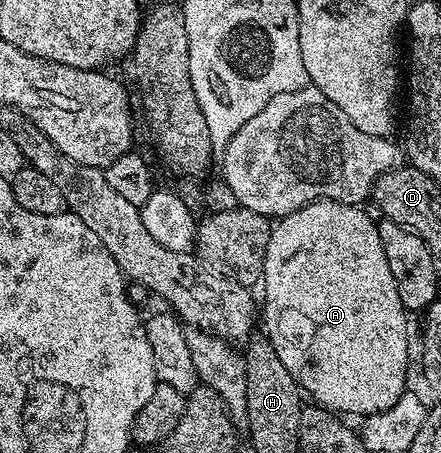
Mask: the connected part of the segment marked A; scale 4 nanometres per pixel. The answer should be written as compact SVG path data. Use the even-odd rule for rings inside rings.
M320 199L295 209L295 213L280 216L272 224L273 232L267 241L265 264L261 270L260 290L265 290L265 331L269 344L279 353L287 373L295 377L298 387L314 404L320 405L342 416L374 415L383 409L391 409L399 397L406 394L405 378L409 375L409 323L403 301L399 301L399 289L395 289L395 277L391 277L391 268L387 265L387 253L383 253L383 241L379 241L379 229L375 219L360 206L352 203L340 203L330 199Z

